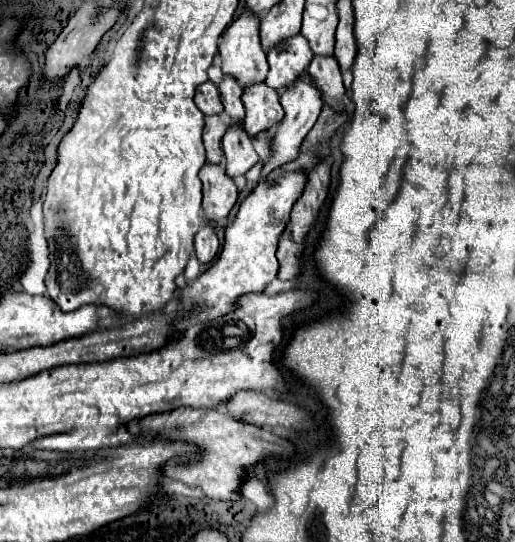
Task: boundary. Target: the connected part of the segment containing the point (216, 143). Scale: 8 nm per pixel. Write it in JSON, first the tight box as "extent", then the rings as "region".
{"extent":[203,116,227,162],"region":[[[205,116],[205,126],[203,126],[203,144],[205,144],[205,156],[207,162],[221,162],[223,160],[223,150],[221,150],[221,138],[225,134],[227,126],[221,122],[219,116]]]}

